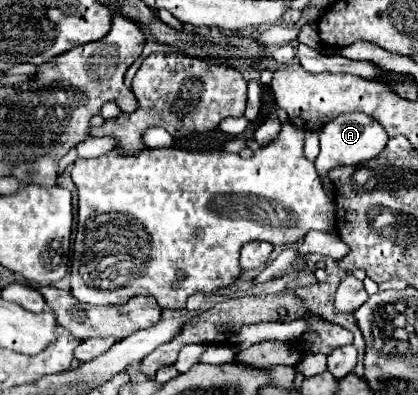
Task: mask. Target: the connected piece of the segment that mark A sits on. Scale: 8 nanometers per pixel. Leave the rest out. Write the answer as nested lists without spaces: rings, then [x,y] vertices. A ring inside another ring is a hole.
[[[344,113],[324,125],[320,131],[320,155],[316,157],[316,171],[320,177],[326,177],[326,171],[342,165],[360,165],[376,157],[384,145],[388,143],[388,135],[378,121],[364,113]]]

